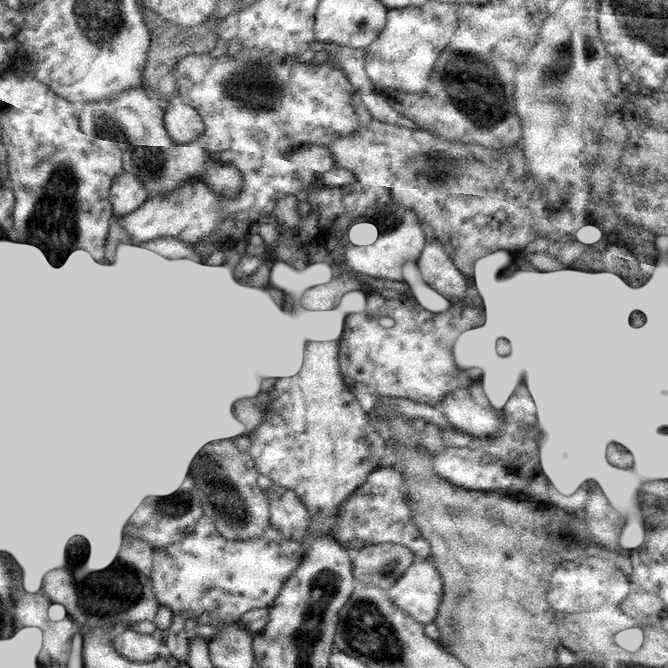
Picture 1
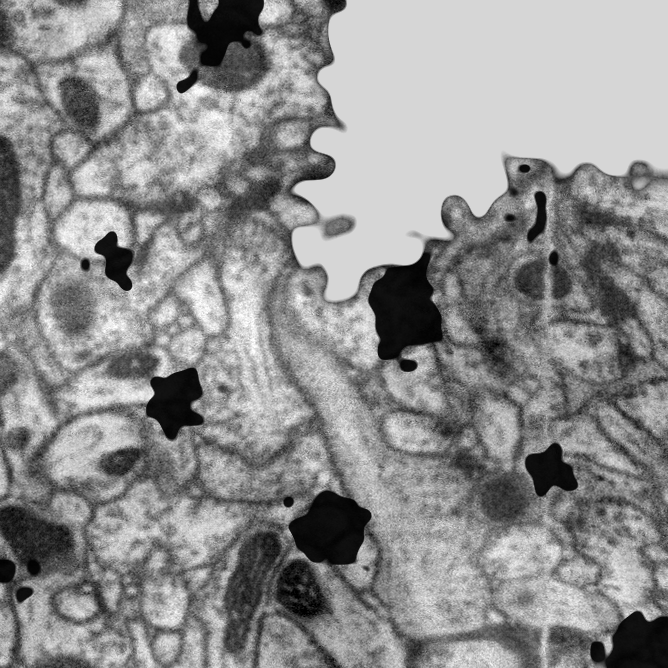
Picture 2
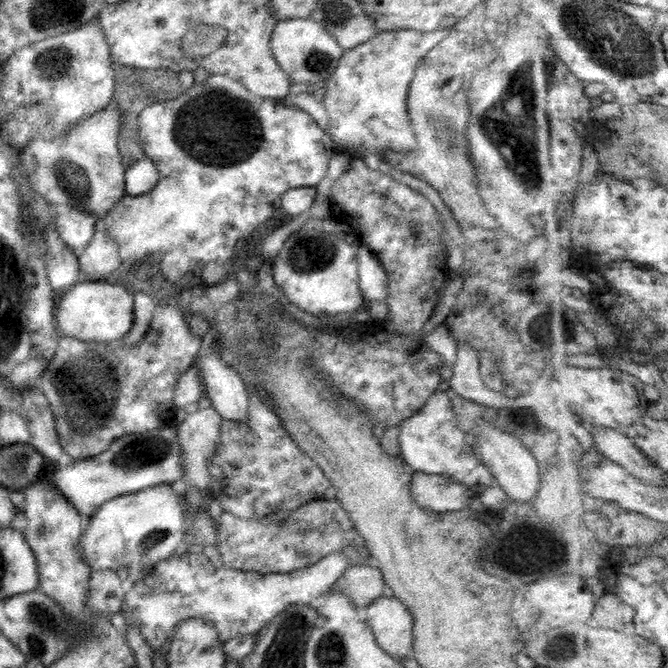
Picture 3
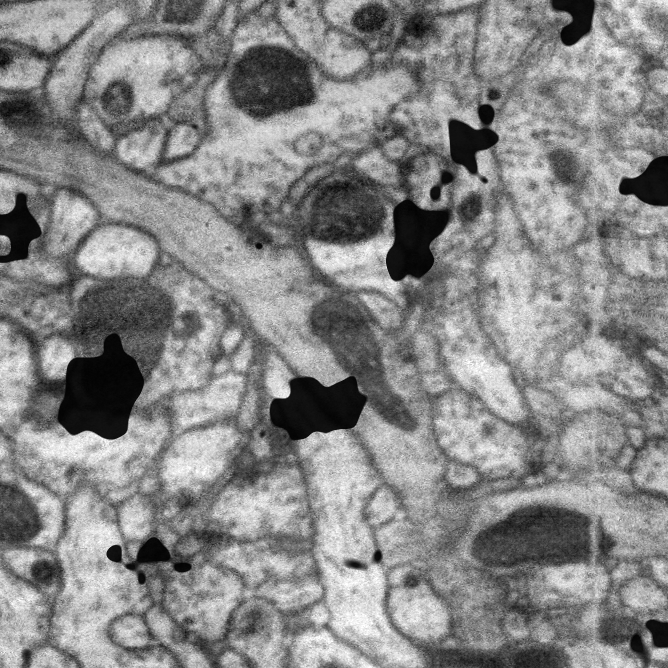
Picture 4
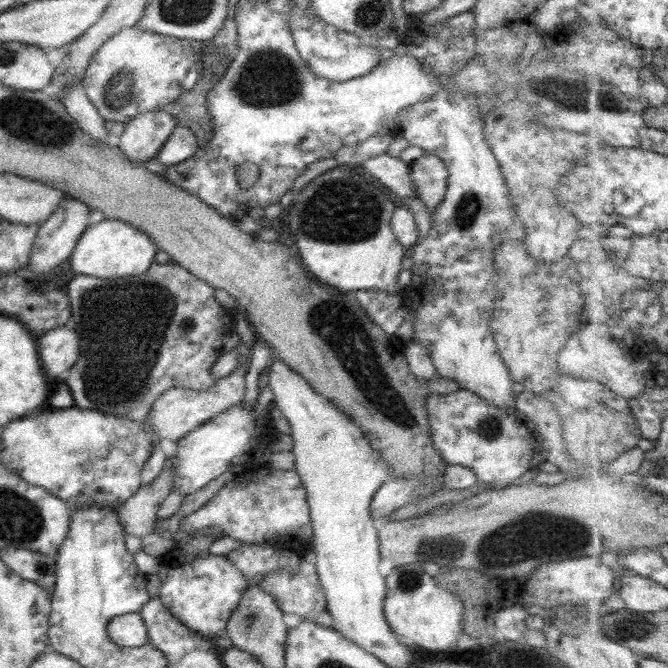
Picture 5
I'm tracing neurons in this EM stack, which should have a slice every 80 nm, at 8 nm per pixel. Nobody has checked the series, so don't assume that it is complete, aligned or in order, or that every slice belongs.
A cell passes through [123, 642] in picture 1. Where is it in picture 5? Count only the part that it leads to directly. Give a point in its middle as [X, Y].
[127, 631]

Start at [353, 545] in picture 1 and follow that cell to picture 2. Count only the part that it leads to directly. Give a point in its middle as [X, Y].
[306, 468]

